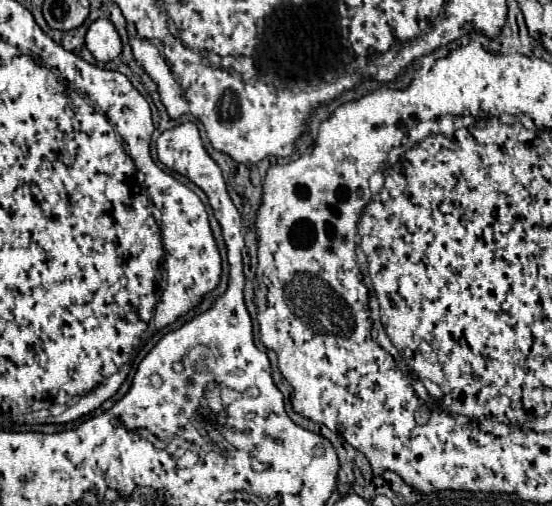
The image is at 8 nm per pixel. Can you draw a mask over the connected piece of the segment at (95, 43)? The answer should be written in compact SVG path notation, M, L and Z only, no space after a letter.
M97 19L89 25L85 35L85 47L97 61L113 61L121 55L121 39L107 19Z

